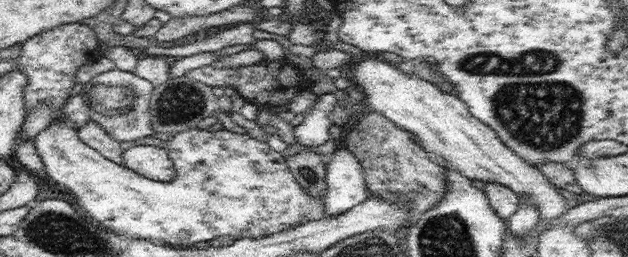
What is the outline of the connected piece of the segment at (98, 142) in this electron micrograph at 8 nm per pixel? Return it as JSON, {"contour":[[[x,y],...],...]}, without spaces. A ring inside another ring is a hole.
{"contour":[[[88,121],[78,130],[79,138],[95,150],[98,150],[105,158],[123,165],[122,154],[124,149],[121,143],[115,140],[106,130],[103,130],[96,122]]]}

